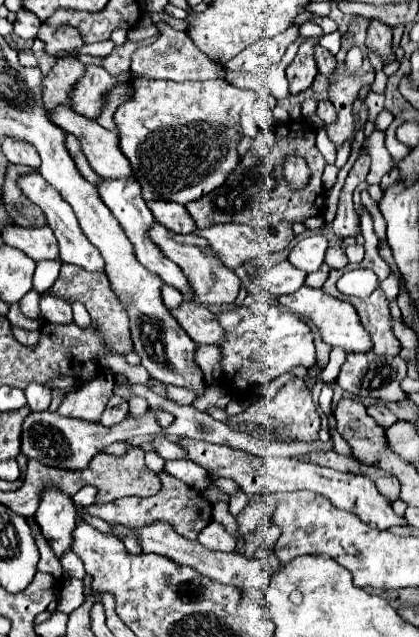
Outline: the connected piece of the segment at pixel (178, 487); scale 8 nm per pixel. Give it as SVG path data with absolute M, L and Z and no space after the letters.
M162 471L160 473L162 479L162 489L154 495L154 497L124 497L112 503L92 503L88 507L78 507L78 513L88 513L92 517L100 517L108 523L118 523L118 525L126 525L126 527L142 527L142 525L150 525L156 521L164 521L170 523L172 529L178 535L184 535L188 539L196 539L198 533L212 521L212 505L192 487L184 485L182 481L178 481L176 477L172 477L170 473Z

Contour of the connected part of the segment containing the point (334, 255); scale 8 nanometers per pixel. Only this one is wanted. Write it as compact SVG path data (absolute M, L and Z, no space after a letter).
M328 247L328 251L326 251L326 263L328 263L332 269L342 269L342 267L348 263L342 247Z

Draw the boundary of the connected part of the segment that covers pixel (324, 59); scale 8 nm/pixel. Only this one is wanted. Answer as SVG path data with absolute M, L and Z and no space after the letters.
M320 45L314 49L314 59L316 59L316 65L318 65L318 71L320 73L332 73L334 71L334 67L336 67L336 59L334 59L334 55L330 53L330 51L326 51L326 49L322 49Z

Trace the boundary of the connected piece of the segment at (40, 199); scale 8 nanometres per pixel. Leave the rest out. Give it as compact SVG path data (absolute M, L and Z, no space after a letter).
M30 173L30 175L22 175L22 179L18 179L18 185L22 189L22 193L32 201L36 203L46 219L48 219L48 227L54 231L56 239L58 239L58 245L60 245L60 259L64 263L72 263L72 265L80 265L88 271L102 271L102 257L98 253L98 249L86 239L86 235L82 233L78 221L76 221L76 215L74 211L70 209L70 205L66 205L66 201L62 201L62 197L58 195L56 189L52 189L38 173Z

